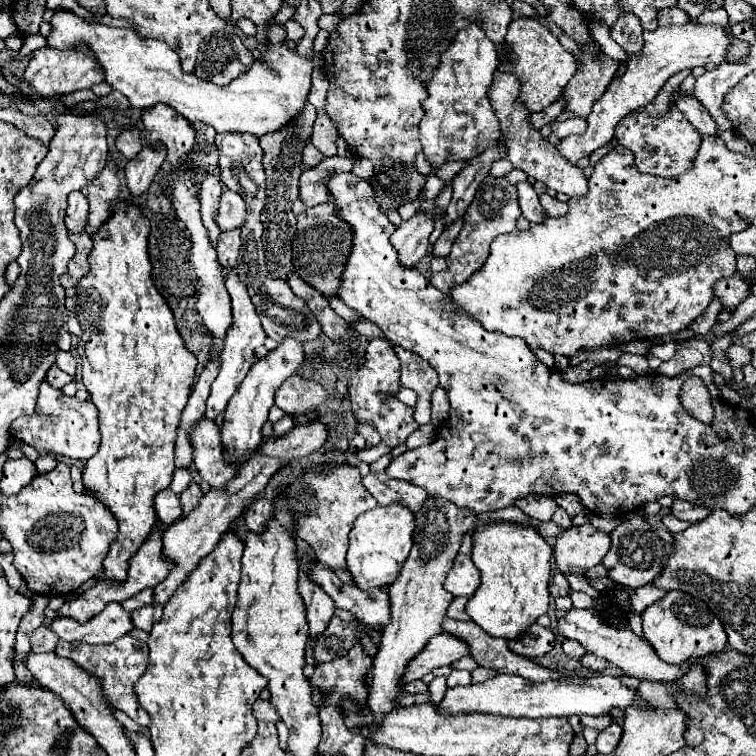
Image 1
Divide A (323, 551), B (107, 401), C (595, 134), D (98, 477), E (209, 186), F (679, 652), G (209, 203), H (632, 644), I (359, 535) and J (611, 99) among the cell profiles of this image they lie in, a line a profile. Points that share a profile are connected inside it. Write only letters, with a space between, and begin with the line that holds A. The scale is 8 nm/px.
A
B D
C J
E G
F
H
I

